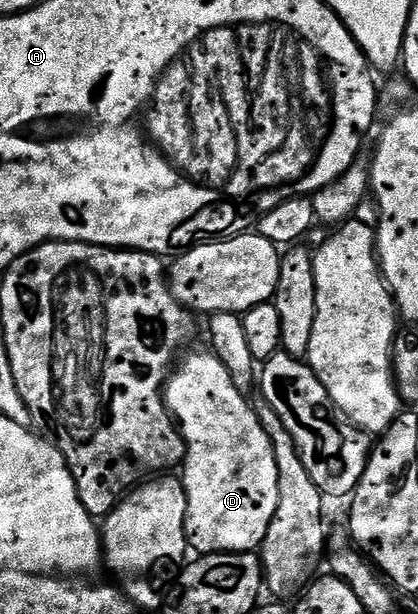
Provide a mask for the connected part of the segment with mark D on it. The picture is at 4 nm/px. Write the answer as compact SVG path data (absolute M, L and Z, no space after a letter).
M209 350L193 352L183 360L172 369L169 379L165 381L163 395L165 407L185 439L185 458L179 479L187 498L185 538L188 547L192 551L194 548L197 554L253 552L260 549L264 542L279 505L279 469L275 452L246 393L231 382L227 366L223 366L223 362L219 362L219 358Z

